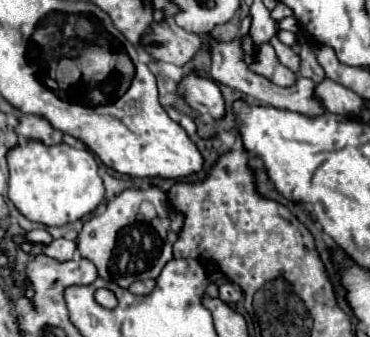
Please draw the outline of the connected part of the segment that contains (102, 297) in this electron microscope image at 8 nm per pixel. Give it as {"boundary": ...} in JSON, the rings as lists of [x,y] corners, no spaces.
{"boundary":[[[99,288],[99,290],[95,292],[95,300],[97,300],[101,306],[105,306],[105,308],[115,308],[115,304],[117,304],[115,294],[113,294],[111,290],[107,290],[107,288]]]}

